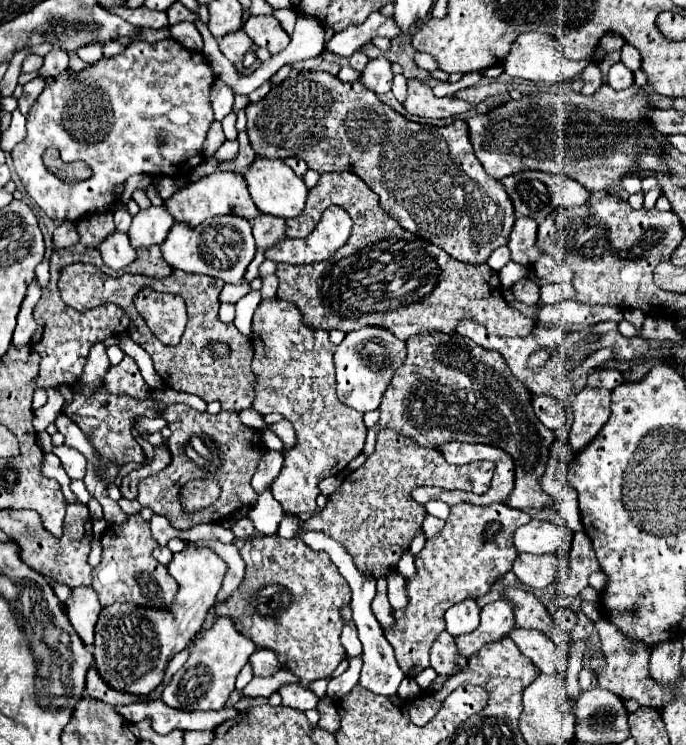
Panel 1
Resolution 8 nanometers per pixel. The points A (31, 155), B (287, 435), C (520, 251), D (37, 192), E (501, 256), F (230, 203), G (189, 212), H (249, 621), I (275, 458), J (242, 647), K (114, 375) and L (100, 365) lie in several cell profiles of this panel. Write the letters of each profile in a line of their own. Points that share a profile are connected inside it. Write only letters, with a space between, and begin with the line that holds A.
A D
B
C
E
F G
H
I
J
K
L

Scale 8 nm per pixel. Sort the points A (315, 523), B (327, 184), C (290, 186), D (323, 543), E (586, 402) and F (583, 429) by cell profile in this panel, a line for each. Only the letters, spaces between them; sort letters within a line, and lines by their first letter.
A
B
C
D
E F

